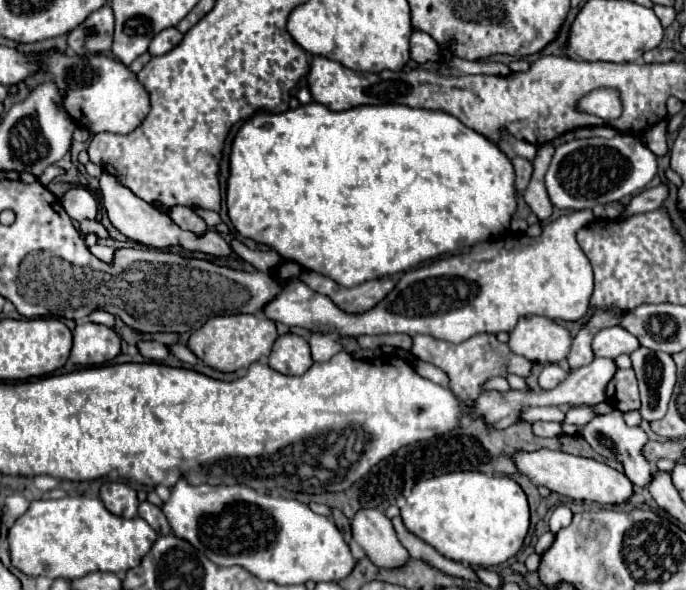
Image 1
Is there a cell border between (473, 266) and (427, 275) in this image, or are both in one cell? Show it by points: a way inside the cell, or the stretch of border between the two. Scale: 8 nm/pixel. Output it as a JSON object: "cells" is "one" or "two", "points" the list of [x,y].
{"cells":"one","points":[[450,271]]}

